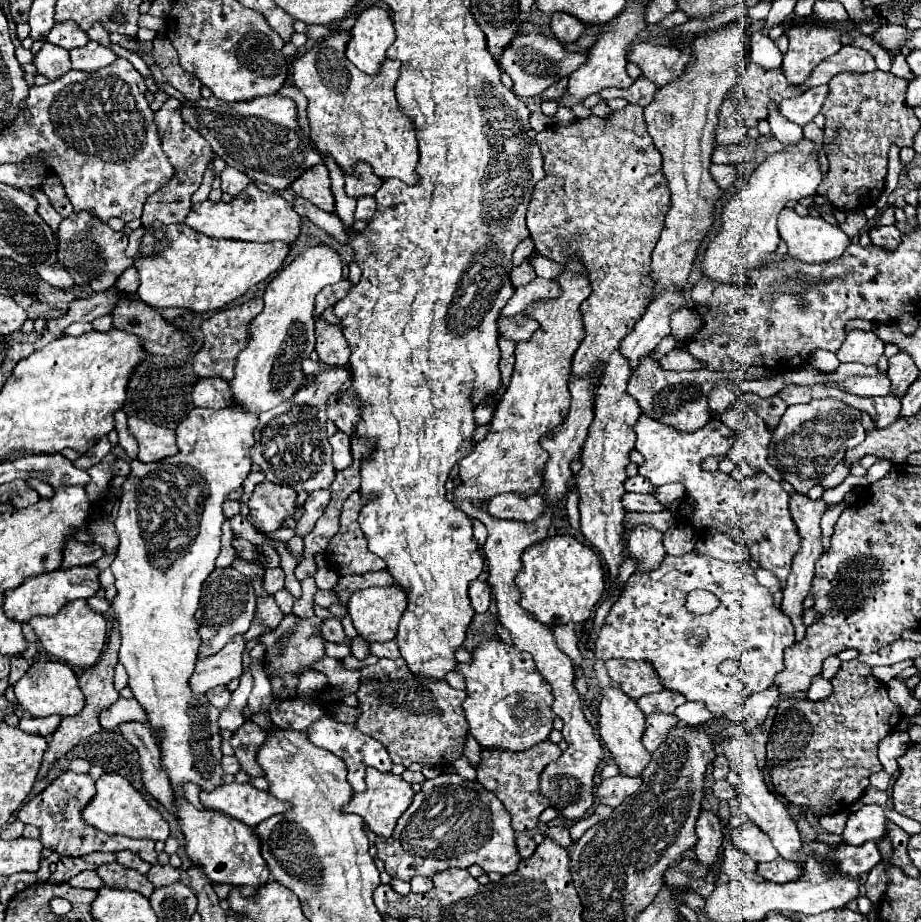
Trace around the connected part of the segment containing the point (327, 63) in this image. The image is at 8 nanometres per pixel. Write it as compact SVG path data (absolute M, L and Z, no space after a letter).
M334 31L292 63L294 85L308 99L310 139L322 153L332 155L346 173L352 173L356 161L366 161L376 175L396 177L406 185L414 185L418 181L416 129L412 119L400 111L394 99L400 63L386 59L376 75L362 73L346 57L348 39L348 31Z

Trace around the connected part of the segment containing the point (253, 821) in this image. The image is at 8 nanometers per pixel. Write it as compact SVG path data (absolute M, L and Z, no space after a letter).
M230 783L214 791L200 791L200 803L204 809L220 811L248 827L256 827L260 821L290 807L290 803L278 801L266 791L258 791L250 783Z

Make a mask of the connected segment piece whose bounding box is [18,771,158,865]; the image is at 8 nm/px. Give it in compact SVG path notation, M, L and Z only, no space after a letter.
M72 771L60 773L42 793L38 793L34 799L24 803L18 811L18 819L28 825L36 825L40 829L40 841L44 847L56 851L58 855L70 855L70 857L80 857L88 855L92 851L122 851L130 849L136 855L140 855L144 861L156 865L156 851L154 851L154 841L150 839L126 839L118 835L106 835L102 831L94 831L94 827L82 823L80 811L86 807L86 803L94 797L94 779L90 775L78 775Z

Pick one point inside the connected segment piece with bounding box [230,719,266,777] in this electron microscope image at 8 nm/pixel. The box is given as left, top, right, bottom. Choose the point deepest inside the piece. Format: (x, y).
(245, 740)

